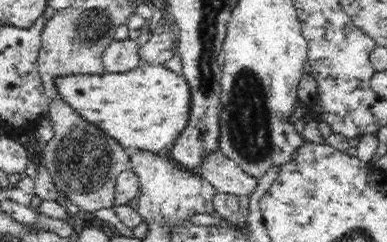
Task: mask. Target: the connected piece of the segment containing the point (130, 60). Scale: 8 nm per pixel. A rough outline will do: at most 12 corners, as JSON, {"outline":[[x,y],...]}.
{"outline":[[112,42],[103,54],[106,73],[140,66],[136,42]]}

